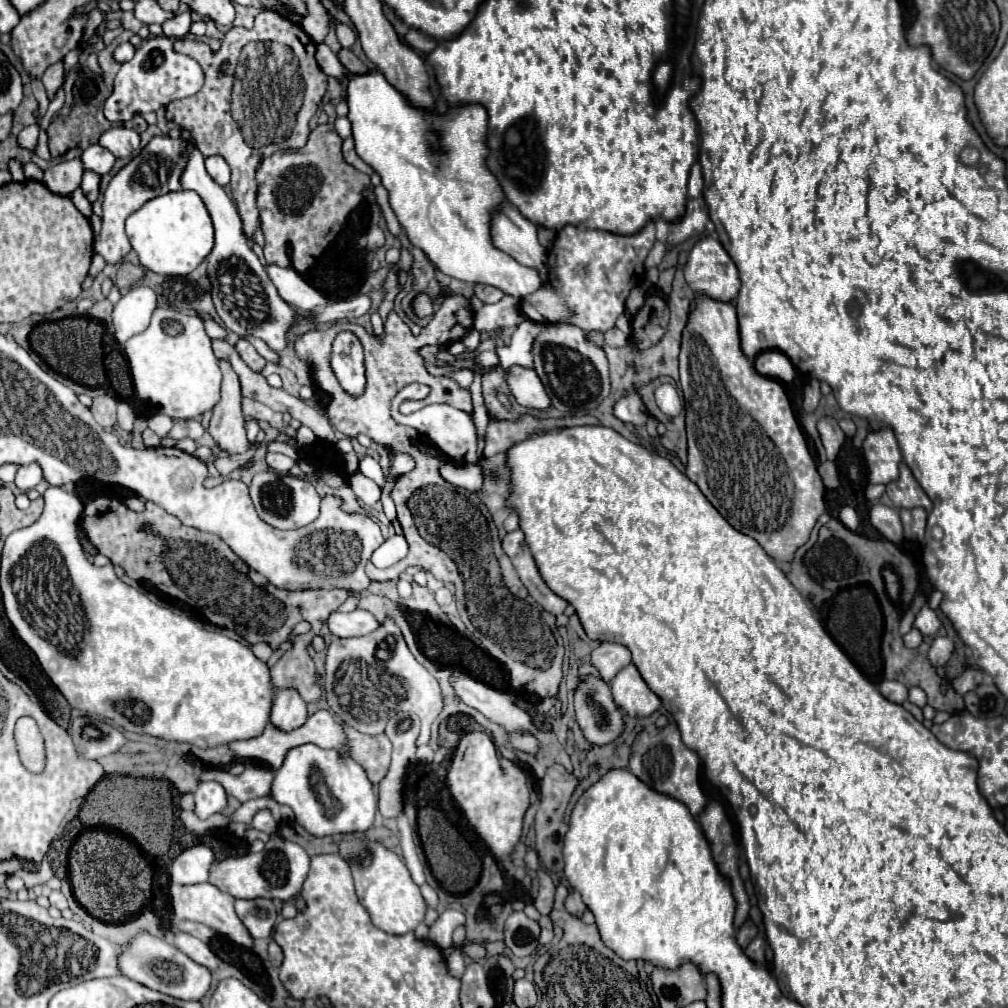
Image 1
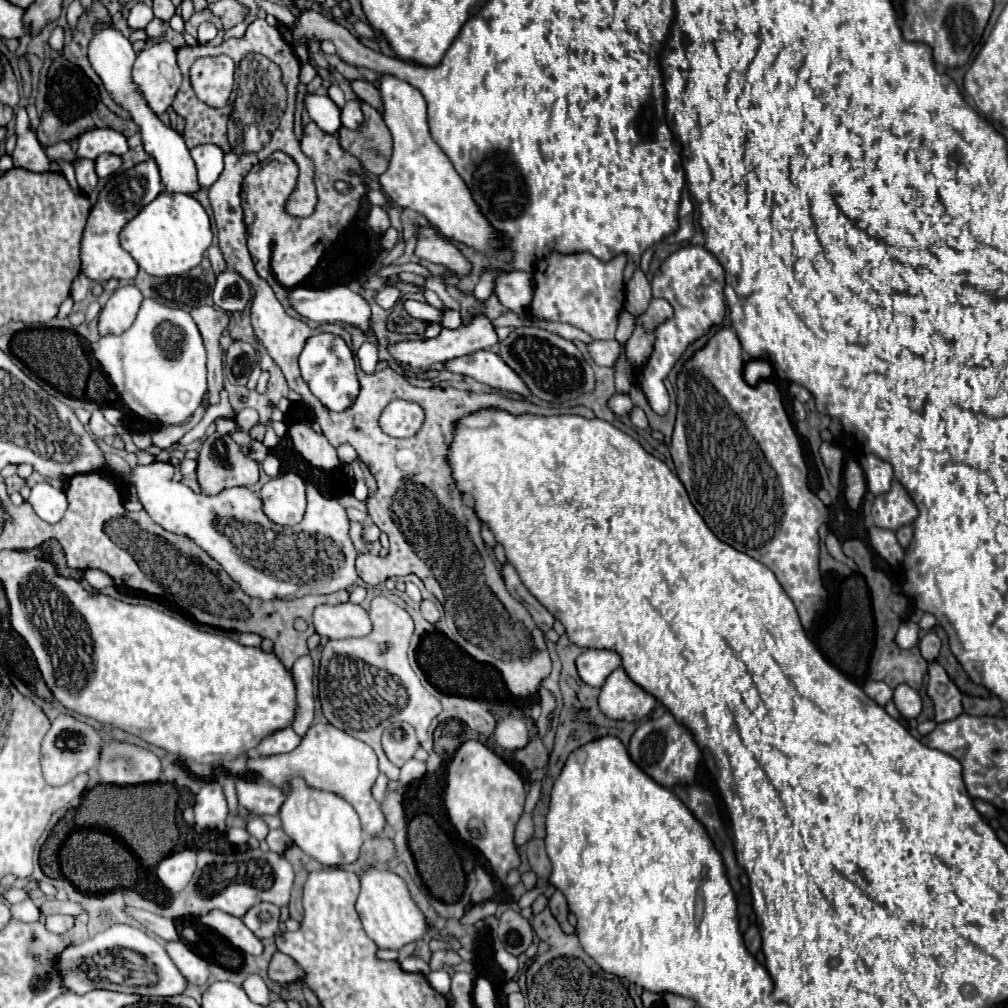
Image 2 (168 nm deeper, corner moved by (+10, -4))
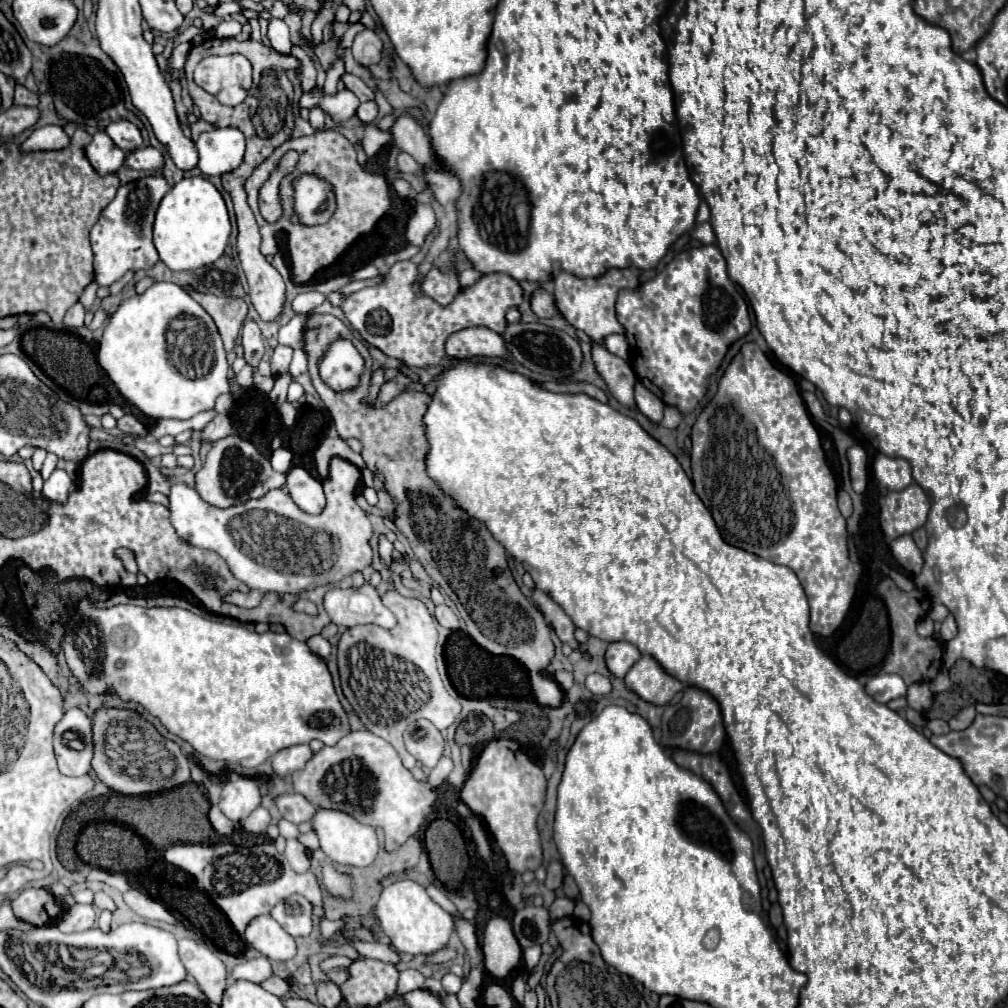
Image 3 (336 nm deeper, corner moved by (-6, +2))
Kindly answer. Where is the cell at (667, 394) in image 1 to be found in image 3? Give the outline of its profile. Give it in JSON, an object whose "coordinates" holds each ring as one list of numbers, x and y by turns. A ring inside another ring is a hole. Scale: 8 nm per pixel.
{"coordinates":[[714,244,684,250,662,272,642,282,638,288,620,290,616,300,616,316,626,330,630,362,634,366,636,378,664,404,674,406,680,414,694,412,694,408,706,396,708,380,720,368,728,348,736,340,744,338,752,328,744,294,728,278,726,260]]}

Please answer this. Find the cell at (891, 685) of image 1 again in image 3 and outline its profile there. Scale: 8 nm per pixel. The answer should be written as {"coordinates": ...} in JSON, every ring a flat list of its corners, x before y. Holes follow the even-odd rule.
{"coordinates":[[876,674,870,680,866,680,864,690,880,704,906,696,906,684,898,674]]}

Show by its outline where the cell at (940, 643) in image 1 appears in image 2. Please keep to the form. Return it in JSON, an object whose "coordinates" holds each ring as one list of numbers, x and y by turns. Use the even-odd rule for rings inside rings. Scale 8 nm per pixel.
{"coordinates":[[928,632,924,634,924,638,920,640,920,652,922,652,922,658,926,662,934,662,938,652,940,652,940,638,934,634,934,632]]}

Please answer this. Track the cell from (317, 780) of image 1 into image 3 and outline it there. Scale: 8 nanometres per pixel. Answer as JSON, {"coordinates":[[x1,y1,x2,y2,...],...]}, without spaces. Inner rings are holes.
{"coordinates":[[318,810,312,824,320,838,320,848,330,860,344,866,360,866,360,868,370,866,374,862,378,854,378,838,372,826,364,826,354,818,348,818,348,814,340,814,338,810]]}

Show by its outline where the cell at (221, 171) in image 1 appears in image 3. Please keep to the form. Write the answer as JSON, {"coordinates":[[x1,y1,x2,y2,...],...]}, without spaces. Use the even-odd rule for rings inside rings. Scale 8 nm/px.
{"coordinates":[[236,128,202,132,196,140,198,170,204,176,222,176,240,166,244,156,244,134]]}

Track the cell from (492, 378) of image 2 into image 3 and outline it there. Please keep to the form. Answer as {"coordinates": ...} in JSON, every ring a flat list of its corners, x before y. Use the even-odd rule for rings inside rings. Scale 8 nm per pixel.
{"coordinates":[[470,326,450,334,446,340,446,354,450,358,474,358,474,356,506,358,508,356,500,334,496,334,486,326]]}

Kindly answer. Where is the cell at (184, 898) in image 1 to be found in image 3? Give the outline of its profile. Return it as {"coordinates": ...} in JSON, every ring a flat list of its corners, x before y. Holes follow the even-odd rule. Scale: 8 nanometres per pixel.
{"coordinates":[[254,918,246,930,246,940,270,960,290,960,296,956,294,938,272,918]]}

